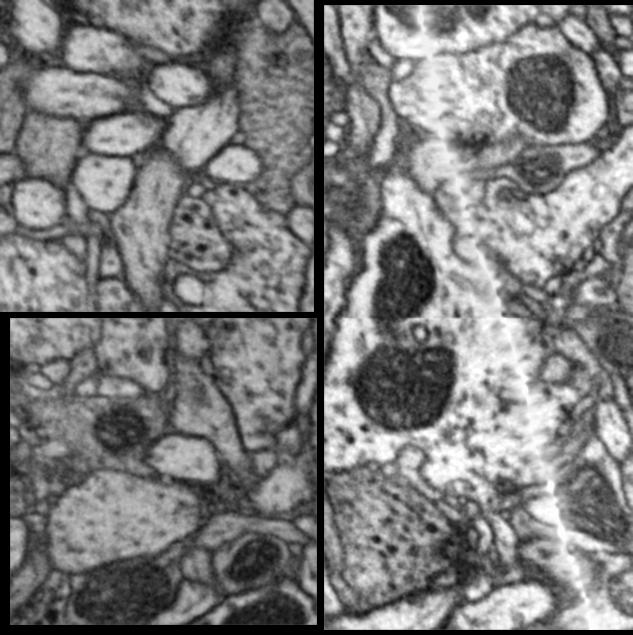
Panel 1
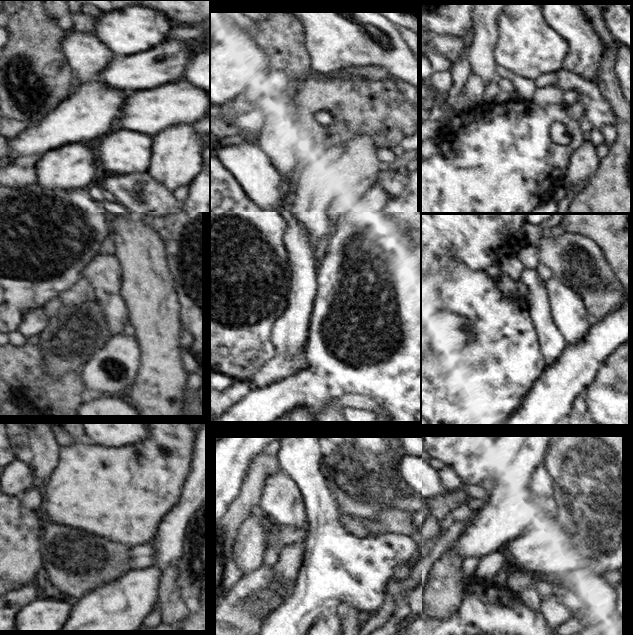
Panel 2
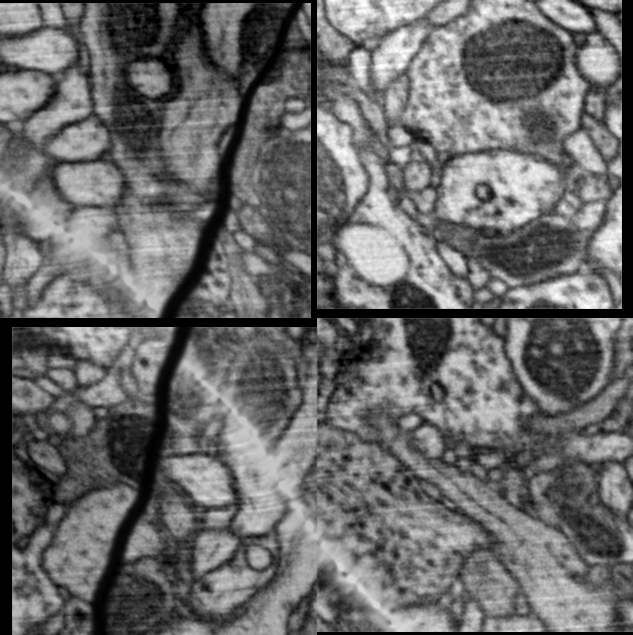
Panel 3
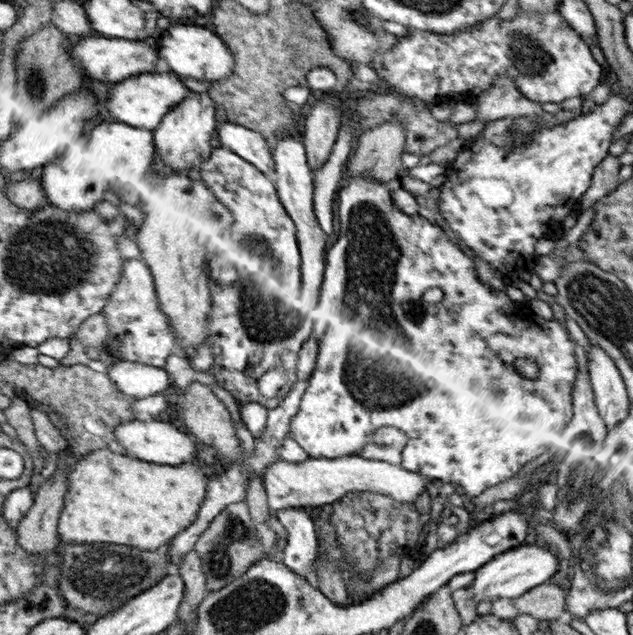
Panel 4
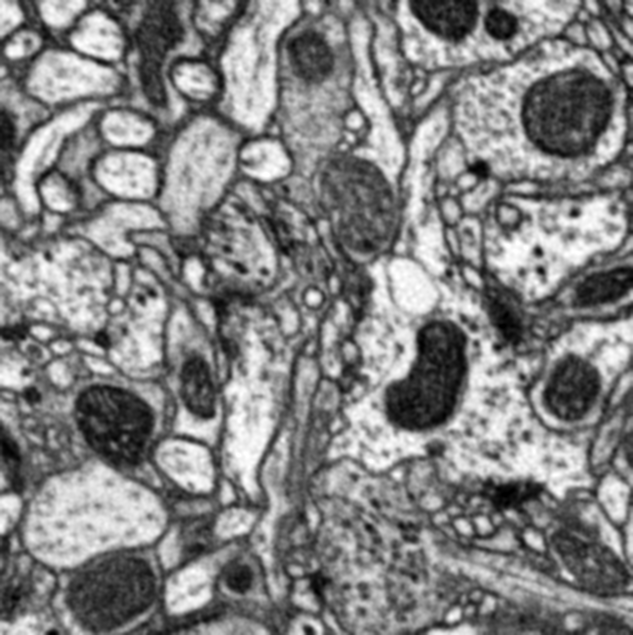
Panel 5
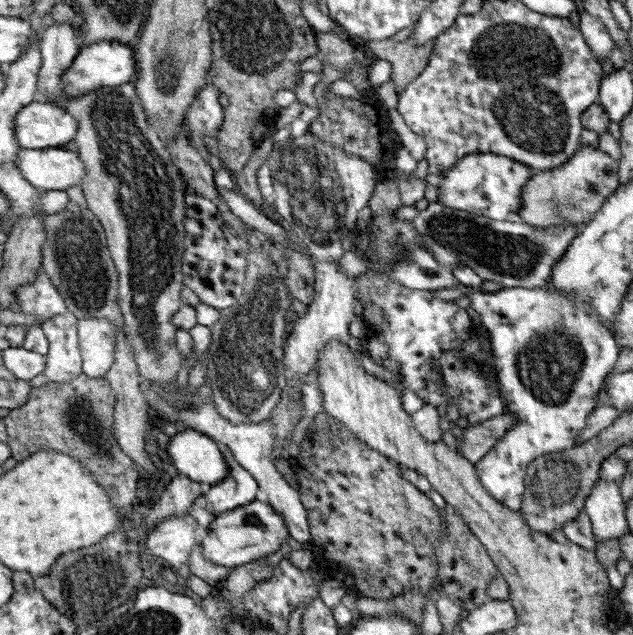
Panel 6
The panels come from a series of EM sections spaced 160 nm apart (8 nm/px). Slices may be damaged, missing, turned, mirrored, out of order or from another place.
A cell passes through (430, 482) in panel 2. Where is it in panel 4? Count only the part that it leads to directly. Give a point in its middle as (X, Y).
(316, 481)

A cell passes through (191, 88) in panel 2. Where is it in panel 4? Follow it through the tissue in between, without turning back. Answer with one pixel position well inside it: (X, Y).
(144, 103)

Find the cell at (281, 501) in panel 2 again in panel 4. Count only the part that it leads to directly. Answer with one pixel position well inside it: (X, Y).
(303, 541)

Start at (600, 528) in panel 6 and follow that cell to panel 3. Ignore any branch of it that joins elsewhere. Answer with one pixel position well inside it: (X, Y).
(617, 490)

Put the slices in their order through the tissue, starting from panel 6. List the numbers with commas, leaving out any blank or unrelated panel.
6, 3, 5, 1, 4, 2

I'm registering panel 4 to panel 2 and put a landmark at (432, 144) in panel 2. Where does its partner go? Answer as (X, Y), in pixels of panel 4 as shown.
(445, 165)

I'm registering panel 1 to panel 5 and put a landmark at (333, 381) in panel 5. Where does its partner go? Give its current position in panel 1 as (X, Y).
(338, 372)

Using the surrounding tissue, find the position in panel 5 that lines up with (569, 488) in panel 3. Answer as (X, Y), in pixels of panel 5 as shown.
(573, 524)

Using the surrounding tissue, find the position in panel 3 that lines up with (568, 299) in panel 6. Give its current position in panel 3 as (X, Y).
(567, 302)

